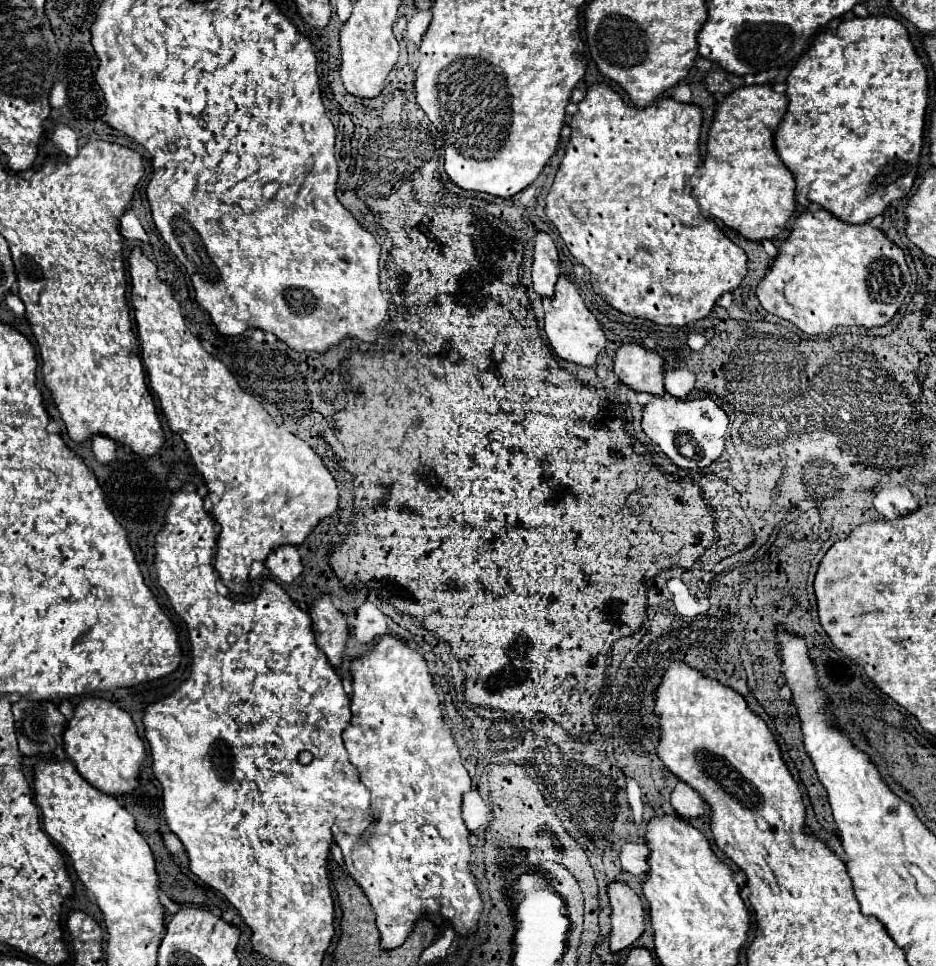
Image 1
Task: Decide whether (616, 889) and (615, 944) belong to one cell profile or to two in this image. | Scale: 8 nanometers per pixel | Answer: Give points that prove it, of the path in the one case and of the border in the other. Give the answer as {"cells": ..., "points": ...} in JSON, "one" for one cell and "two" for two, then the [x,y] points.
{"cells":"one","points":[[628,913]]}

